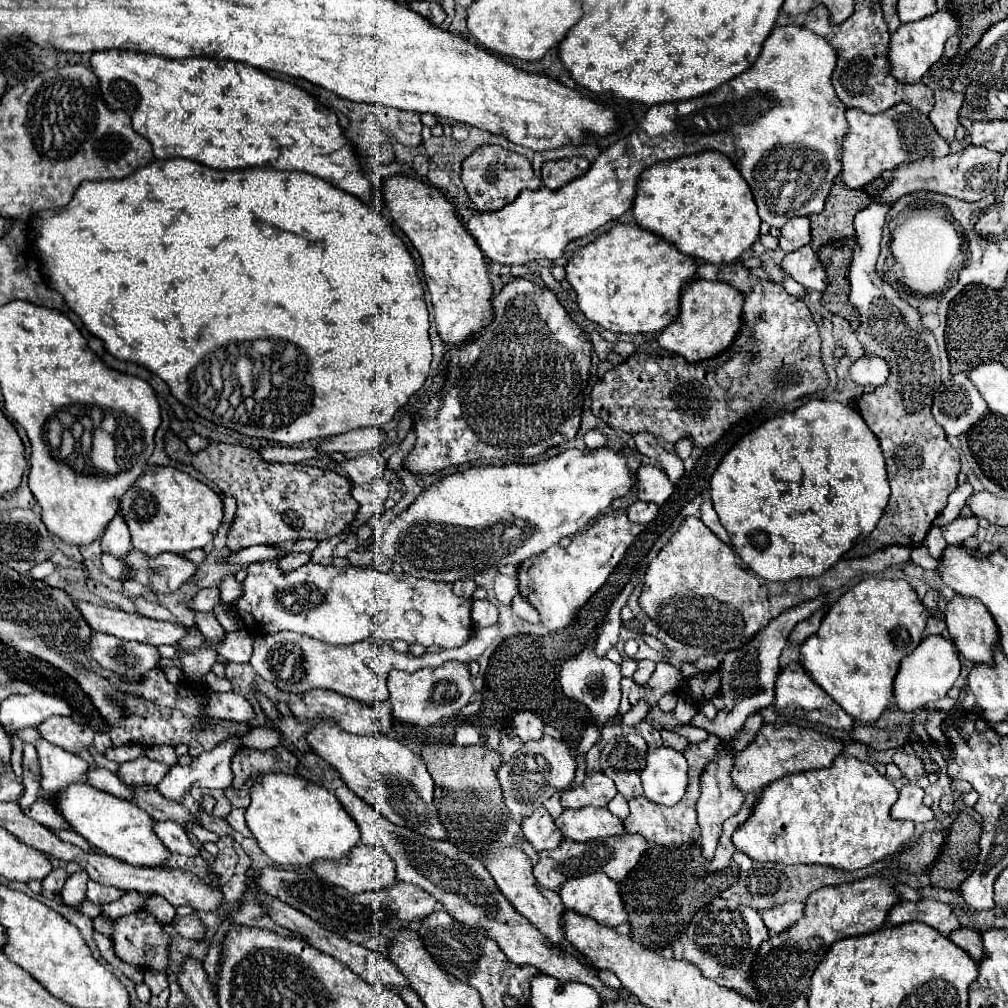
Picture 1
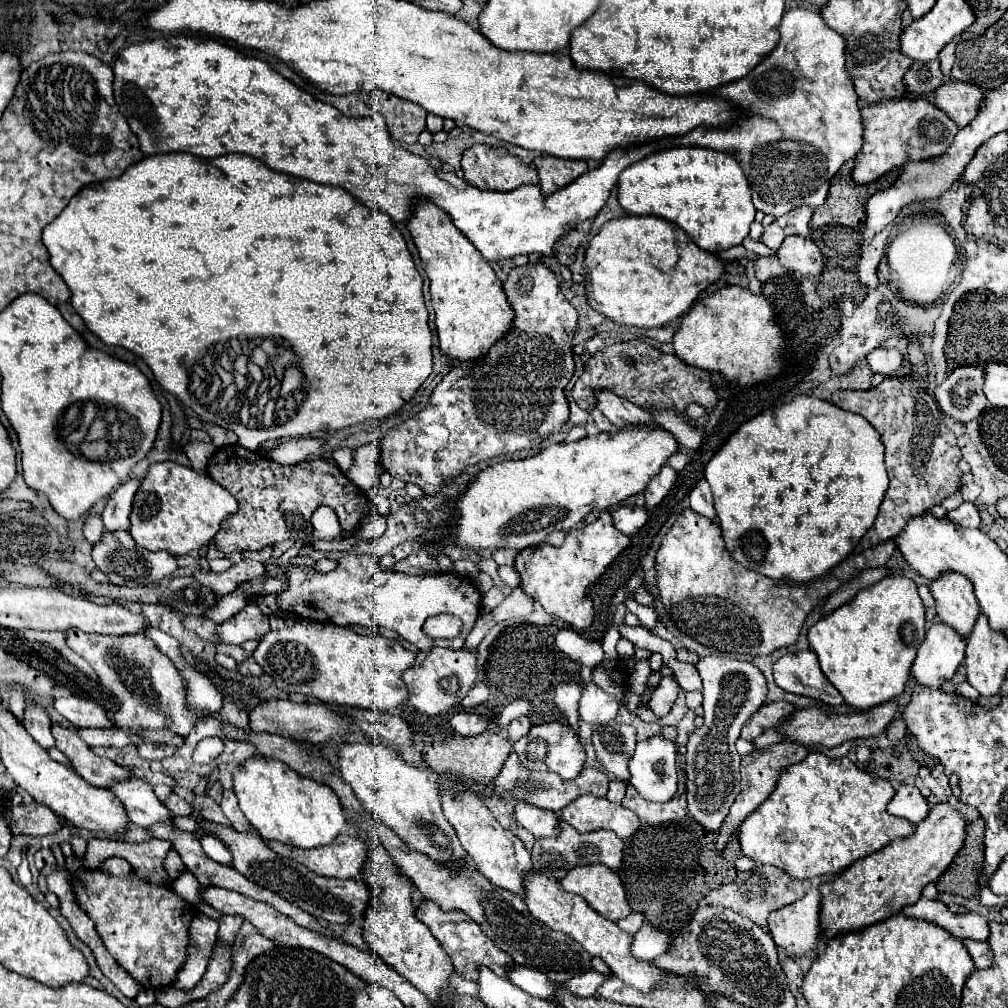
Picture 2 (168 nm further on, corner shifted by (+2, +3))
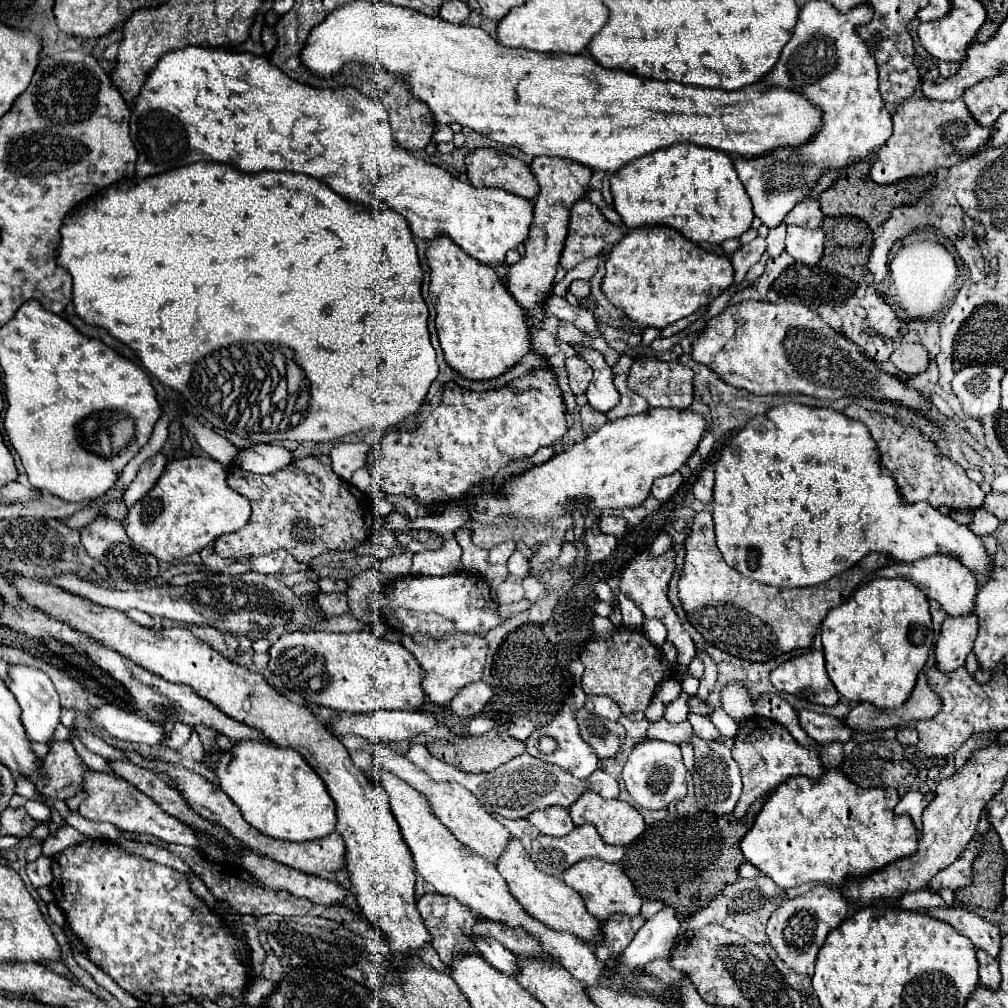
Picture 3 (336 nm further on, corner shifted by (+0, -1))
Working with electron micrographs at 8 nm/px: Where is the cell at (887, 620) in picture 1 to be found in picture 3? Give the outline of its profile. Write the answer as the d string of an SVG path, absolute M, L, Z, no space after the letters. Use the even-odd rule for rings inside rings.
M874 579L866 583L852 595L852 599L826 615L820 633L826 657L826 671L838 693L856 703L874 703L880 709L900 707L910 697L916 677L926 665L926 659L934 645L928 599L906 579Z

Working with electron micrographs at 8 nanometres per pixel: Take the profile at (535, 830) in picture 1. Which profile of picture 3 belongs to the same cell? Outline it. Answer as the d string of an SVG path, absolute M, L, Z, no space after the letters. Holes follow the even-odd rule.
M548 807L542 811L534 811L528 815L528 821L544 835L550 837L564 837L574 829L574 823L568 815L568 809L562 807Z

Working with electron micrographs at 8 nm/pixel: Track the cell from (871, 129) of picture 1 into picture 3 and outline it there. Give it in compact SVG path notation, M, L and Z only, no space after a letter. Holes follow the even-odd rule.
M910 97L892 115L894 135L884 147L874 153L870 179L878 185L890 185L910 175L926 175L938 169L948 169L958 163L958 157L970 157L980 145L984 145L992 133L992 127L980 127L966 111L962 99L938 101L926 97Z

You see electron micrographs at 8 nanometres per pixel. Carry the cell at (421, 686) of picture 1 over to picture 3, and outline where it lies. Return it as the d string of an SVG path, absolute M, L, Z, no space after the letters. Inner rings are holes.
M452 633L444 639L430 639L428 635L404 635L402 645L416 657L420 663L424 677L422 677L422 689L426 697L436 705L450 705L450 699L458 695L458 691L464 685L470 685L474 681L482 679L484 659L488 653L488 643L482 635L464 635L464 633Z

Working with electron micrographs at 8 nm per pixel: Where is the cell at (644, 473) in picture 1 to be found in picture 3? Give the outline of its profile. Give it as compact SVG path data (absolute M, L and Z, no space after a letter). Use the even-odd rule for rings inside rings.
M672 473L666 477L658 477L652 485L652 495L660 501L668 501L672 497L672 493L680 487L682 483L682 475L680 473Z

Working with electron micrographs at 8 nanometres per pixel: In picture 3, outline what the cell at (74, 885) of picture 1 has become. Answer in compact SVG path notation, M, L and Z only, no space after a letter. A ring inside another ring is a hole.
M88 771L84 791L88 793L88 797L80 803L80 811L78 811L84 819L108 821L122 831L148 833L148 835L154 835L166 843L180 843L180 845L188 845L194 849L198 847L198 837L194 835L194 831L190 831L190 827L186 827L178 819L164 813L150 797L136 791L130 783L126 783L122 779L116 779L108 773L100 773L100 771Z

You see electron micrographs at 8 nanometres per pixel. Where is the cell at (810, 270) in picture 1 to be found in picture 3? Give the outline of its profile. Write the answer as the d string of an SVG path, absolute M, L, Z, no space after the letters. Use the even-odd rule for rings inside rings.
M790 225L786 235L786 253L792 255L798 263L816 267L824 253L824 233L820 229L810 231L804 227Z

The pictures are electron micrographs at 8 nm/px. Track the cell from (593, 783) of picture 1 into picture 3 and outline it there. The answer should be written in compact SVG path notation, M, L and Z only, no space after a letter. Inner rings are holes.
M410 743L410 749L404 757L410 759L422 771L426 771L426 775L430 775L430 779L434 779L434 781L448 781L448 783L464 785L468 791L472 791L476 795L476 799L482 803L482 807L488 813L502 815L502 817L528 817L532 811L546 809L552 805L560 805L560 807L568 809L586 791L594 791L604 799L618 799L618 783L606 771L596 769L590 777L580 781L580 779L574 779L568 771L564 771L556 765L544 763L540 759L534 759L528 753L518 755L516 759L504 763L502 767L498 767L490 773L478 773L478 775L464 773L464 771L432 757L428 753L428 749L418 743Z

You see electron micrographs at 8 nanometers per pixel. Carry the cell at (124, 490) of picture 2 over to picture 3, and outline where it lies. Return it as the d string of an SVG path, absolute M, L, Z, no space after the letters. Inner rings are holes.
M156 453L154 457L150 457L138 471L138 475L134 477L134 481L130 483L130 487L124 491L124 497L122 497L122 505L124 507L132 507L142 495L146 495L154 483L158 481L158 477L162 475L164 471L164 465L166 465L166 457Z

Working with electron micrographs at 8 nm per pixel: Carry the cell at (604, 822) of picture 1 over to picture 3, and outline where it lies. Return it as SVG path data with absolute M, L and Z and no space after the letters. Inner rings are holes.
M590 791L570 807L570 817L576 825L592 823L610 845L628 845L644 831L644 819L632 805L620 799L606 801Z

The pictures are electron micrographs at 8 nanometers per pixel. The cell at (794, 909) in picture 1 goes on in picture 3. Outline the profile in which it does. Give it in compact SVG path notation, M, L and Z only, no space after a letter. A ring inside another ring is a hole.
M816 885L808 893L788 899L768 919L766 935L778 957L796 973L810 973L814 969L816 955L826 941L826 935L834 931L848 915L848 901L840 891L832 891L826 885Z

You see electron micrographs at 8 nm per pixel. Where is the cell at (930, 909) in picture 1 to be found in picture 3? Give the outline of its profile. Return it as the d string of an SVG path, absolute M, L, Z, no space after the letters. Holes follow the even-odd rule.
M948 907L948 909L928 909L926 915L952 925L960 935L968 937L976 949L984 949L992 957L998 957L1000 937L1002 937L1000 929L988 923L986 919L978 917L976 913L966 911L966 909Z

